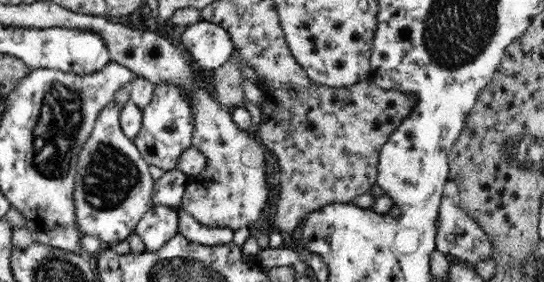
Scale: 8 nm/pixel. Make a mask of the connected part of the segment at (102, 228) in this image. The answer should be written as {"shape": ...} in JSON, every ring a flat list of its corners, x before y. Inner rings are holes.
{"shape":[[111,101,99,111,93,131,79,153,74,182,77,226,83,235,101,239,105,247,129,238,135,233,143,214,159,205,153,200,154,180,149,174,150,165,143,159,134,140,123,133,120,109]]}

